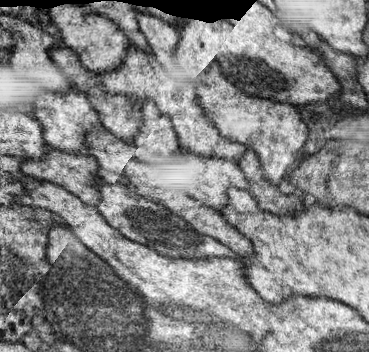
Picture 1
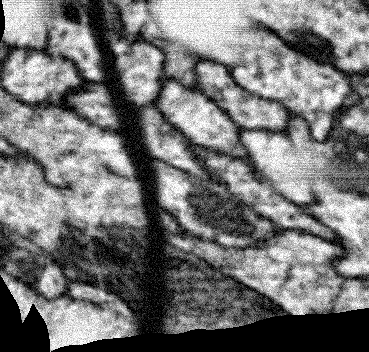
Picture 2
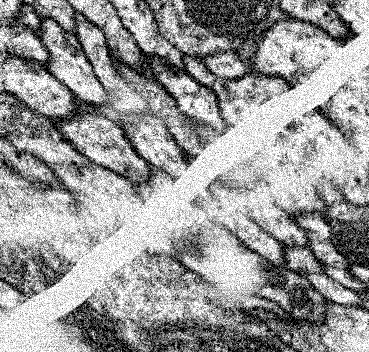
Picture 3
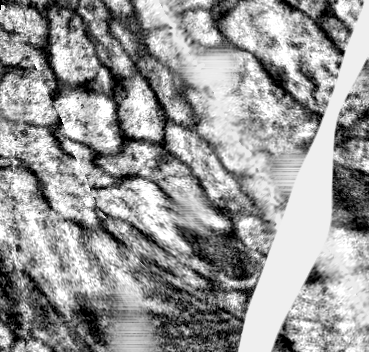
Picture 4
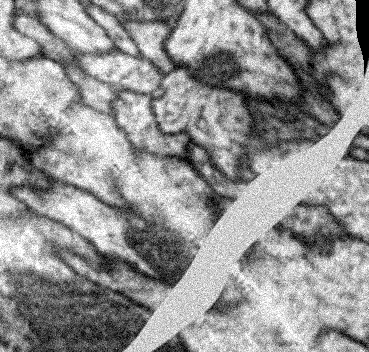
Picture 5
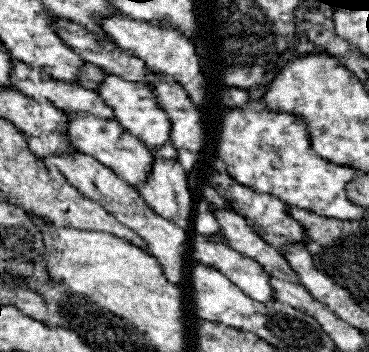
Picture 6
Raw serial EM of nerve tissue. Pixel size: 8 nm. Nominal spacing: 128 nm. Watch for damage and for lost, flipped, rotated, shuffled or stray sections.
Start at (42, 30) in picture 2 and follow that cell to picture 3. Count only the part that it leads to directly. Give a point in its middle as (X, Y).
(18, 39)

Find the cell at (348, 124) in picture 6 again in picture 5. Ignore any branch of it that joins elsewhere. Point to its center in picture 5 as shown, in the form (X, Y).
(231, 46)

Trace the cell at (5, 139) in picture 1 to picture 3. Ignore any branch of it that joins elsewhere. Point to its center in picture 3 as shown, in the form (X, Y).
(99, 139)

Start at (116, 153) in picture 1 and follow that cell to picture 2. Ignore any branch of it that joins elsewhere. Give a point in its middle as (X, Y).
(207, 125)

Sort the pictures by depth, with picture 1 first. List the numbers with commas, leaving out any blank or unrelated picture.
1, 5, 2, 4, 3, 6

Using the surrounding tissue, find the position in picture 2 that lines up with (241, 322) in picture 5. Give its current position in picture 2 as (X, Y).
(243, 238)

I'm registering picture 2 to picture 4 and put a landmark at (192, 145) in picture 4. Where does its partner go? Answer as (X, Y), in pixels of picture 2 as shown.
(225, 121)

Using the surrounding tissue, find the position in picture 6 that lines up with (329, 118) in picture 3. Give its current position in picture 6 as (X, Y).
(302, 135)

